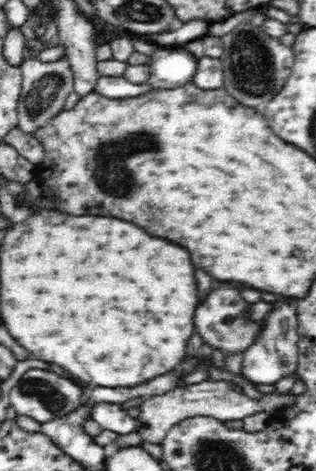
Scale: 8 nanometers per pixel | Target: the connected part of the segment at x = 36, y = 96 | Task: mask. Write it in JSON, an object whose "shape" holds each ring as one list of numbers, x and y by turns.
{"shape":[[66,57,51,63,44,63,39,58,26,59,21,63,20,68,22,69,22,92,16,104,18,109,16,126,22,132,31,134,64,109,68,94,74,91,74,77]]}

